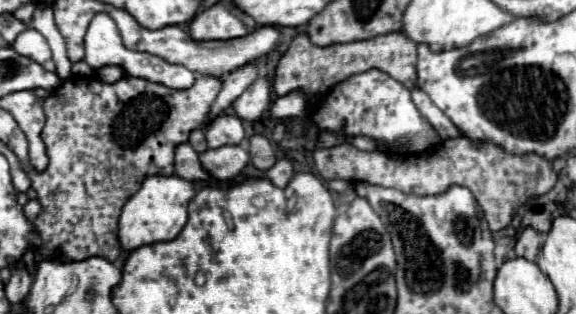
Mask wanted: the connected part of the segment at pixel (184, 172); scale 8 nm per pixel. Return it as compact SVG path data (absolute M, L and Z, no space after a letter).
M181 143L175 149L175 173L181 179L187 181L203 181L203 183L211 183L215 187L219 187L219 181L215 181L203 167L199 161L199 155L195 153L195 149L189 143Z

